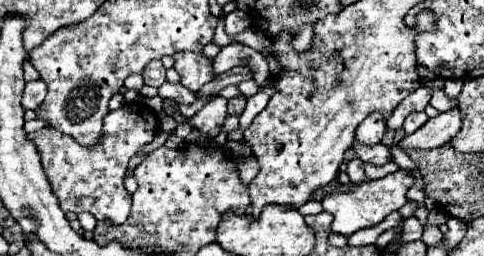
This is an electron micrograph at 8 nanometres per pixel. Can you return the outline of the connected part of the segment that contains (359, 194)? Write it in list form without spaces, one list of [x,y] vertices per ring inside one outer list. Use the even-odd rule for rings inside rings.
[[[398,170],[396,174],[388,174],[380,180],[366,180],[362,184],[346,184],[336,188],[334,192],[326,194],[322,200],[322,206],[326,212],[334,216],[332,220],[332,232],[338,232],[342,236],[350,236],[360,228],[376,226],[382,222],[390,212],[400,210],[406,204],[406,192],[414,184],[414,178],[406,170]]]

